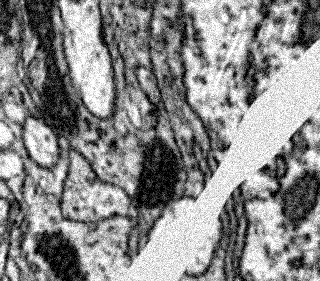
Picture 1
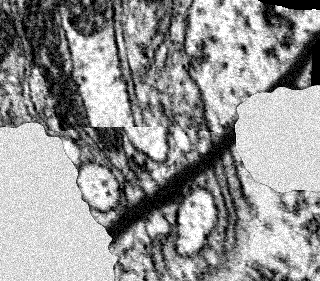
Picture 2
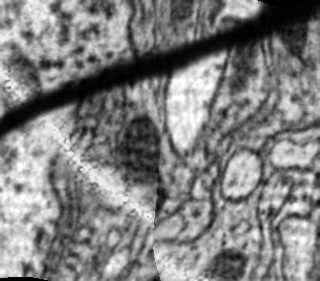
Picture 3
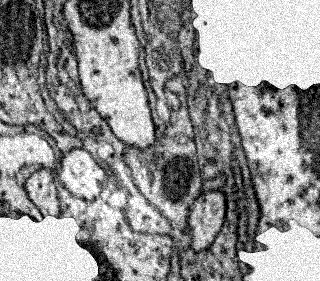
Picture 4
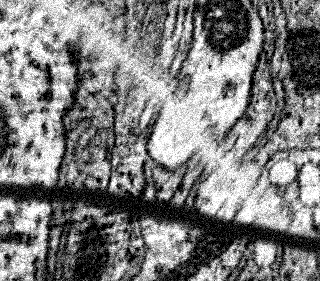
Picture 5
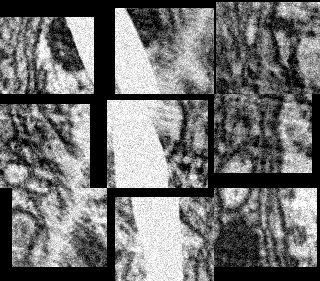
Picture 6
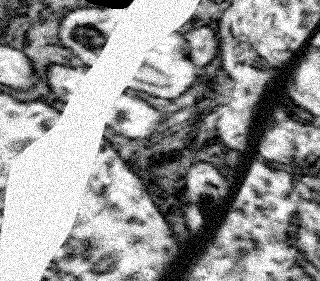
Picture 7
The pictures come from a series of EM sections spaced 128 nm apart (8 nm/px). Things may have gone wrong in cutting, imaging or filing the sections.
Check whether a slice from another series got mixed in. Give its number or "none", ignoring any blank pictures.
7

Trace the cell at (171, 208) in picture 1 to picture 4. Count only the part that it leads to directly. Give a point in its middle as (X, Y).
(207, 215)

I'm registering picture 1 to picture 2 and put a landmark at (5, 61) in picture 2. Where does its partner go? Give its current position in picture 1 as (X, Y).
(6, 38)

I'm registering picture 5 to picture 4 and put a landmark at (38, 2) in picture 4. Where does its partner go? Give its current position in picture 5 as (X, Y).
(286, 22)

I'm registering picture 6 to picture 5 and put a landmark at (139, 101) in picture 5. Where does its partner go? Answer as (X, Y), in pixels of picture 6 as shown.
(208, 81)

